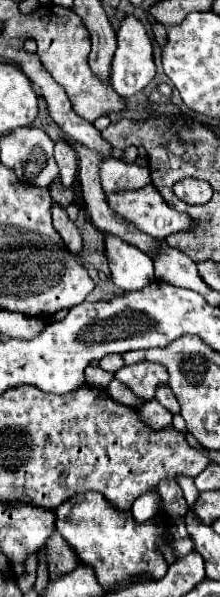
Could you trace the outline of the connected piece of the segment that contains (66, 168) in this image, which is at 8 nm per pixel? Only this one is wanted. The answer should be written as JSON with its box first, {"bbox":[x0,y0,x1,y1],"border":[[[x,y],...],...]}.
{"bbox":[55,141,77,187],"border":[[[67,141],[55,143],[55,161],[59,165],[61,183],[65,187],[73,187],[73,183],[77,179],[77,157]]]}

